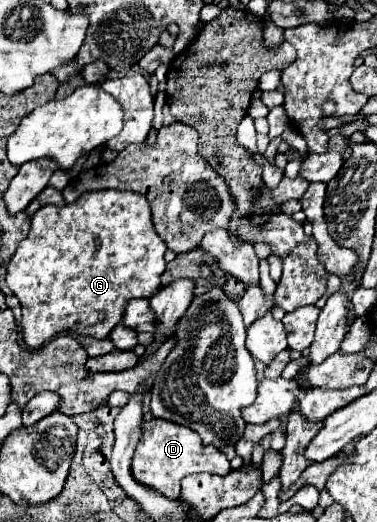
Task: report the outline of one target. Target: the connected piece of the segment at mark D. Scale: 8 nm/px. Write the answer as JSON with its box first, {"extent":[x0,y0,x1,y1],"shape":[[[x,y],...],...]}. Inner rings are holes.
{"extent":[132,418,232,500],"shape":[[[152,418],[144,422],[142,430],[144,434],[132,458],[132,476],[142,484],[160,490],[166,498],[172,498],[172,500],[180,498],[180,480],[188,474],[210,472],[210,474],[224,476],[232,470],[228,458],[220,450],[204,446],[198,434],[186,426],[180,426],[168,420],[160,420],[160,418]]]}

